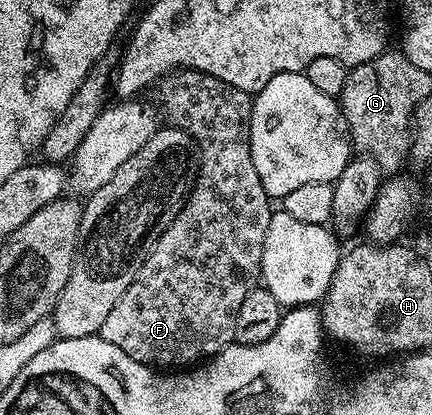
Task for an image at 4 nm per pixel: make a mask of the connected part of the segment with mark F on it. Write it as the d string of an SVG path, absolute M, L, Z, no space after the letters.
M185 68L162 77L158 81L158 88L159 104L163 107L164 114L167 115L166 123L172 128L185 130L195 140L195 147L199 149L199 170L195 177L195 185L191 187L191 192L187 195L182 210L177 214L177 218L173 218L169 227L160 232L157 242L145 258L141 270L137 270L137 278L133 278L129 290L125 290L125 294L121 294L121 298L117 298L117 302L113 305L113 310L109 310L105 322L101 322L101 330L97 335L105 342L113 342L113 346L117 346L117 350L125 350L125 354L129 354L129 358L133 358L137 362L152 365L159 370L179 370L184 366L198 365L200 362L216 356L221 349L236 343L237 310L241 310L241 302L245 302L245 294L249 294L260 279L259 263L265 246L265 234L269 230L273 205L267 201L268 185L261 182L261 178L257 174L257 166L253 166L253 154L251 153L252 97L248 93L237 90L237 86L229 86L229 82L221 82L221 78L213 78L209 74L195 72L191 68Z

